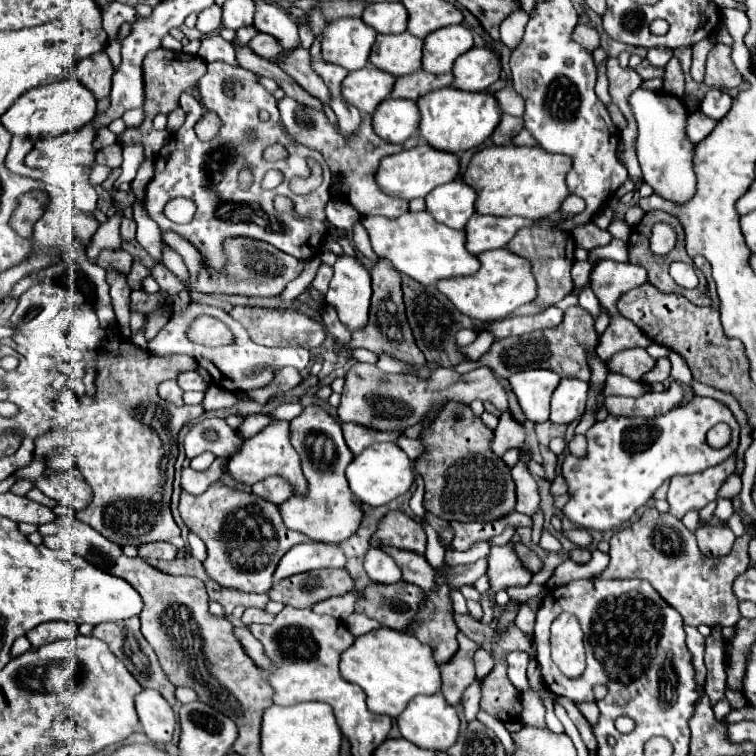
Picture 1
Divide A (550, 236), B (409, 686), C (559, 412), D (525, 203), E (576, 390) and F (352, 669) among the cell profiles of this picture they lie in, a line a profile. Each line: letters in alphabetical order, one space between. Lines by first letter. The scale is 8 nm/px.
A
B F
C E
D

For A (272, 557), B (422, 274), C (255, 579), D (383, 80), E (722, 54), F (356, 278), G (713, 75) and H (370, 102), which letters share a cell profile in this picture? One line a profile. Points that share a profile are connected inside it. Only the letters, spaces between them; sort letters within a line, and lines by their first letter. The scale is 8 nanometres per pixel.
A C
B
D H
E G
F

